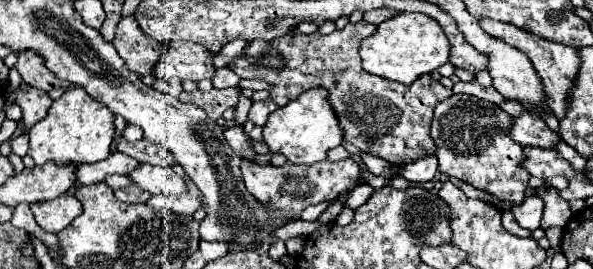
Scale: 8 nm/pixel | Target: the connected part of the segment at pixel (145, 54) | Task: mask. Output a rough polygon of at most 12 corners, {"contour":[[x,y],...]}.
{"contour":[[134,16],[122,18],[112,40],[126,68],[152,74],[162,44]]}

